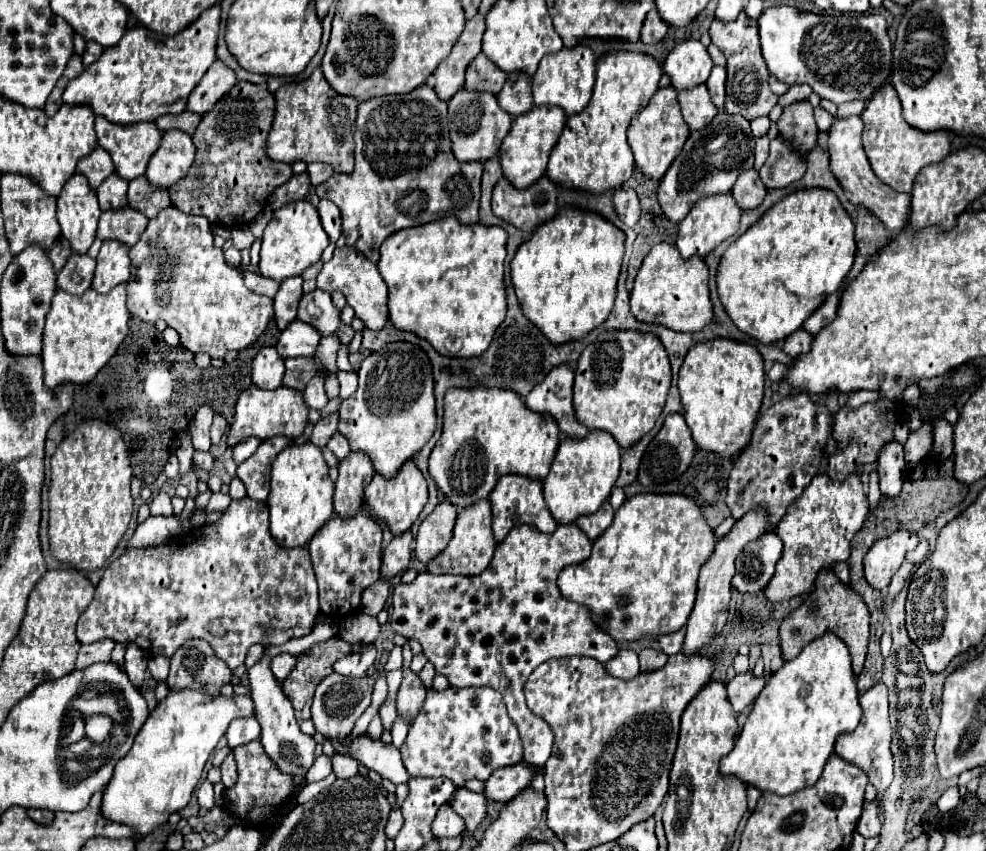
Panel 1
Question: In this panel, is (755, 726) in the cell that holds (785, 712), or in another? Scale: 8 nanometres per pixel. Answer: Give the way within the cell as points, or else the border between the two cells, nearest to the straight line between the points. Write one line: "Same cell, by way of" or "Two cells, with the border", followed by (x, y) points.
Same cell, by way of (769, 720)

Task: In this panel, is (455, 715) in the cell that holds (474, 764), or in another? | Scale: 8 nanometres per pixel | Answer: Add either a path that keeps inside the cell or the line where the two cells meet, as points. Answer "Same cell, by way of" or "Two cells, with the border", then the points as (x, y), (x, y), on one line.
Same cell, by way of (473, 762), (461, 754)

